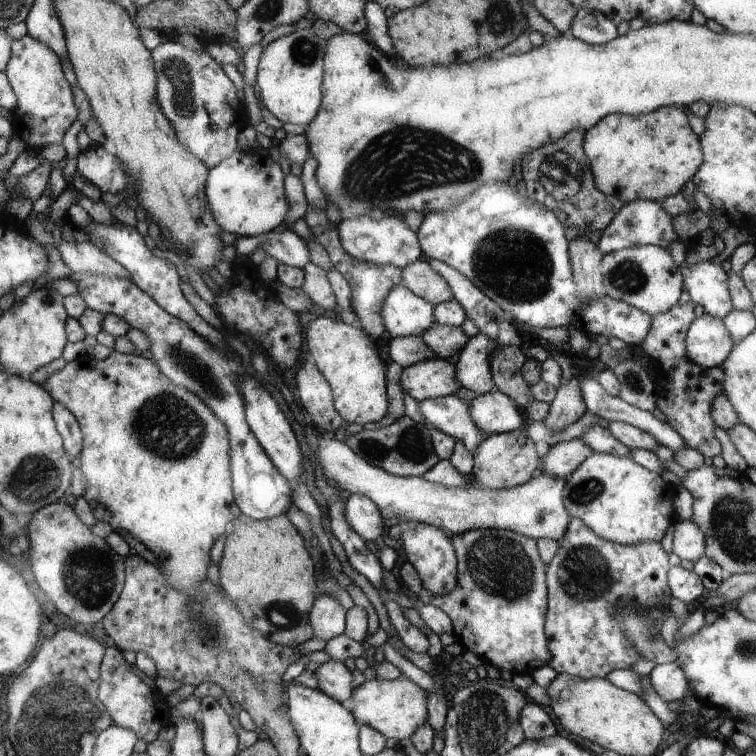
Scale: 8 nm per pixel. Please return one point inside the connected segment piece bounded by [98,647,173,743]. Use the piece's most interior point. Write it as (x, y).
(133, 704)

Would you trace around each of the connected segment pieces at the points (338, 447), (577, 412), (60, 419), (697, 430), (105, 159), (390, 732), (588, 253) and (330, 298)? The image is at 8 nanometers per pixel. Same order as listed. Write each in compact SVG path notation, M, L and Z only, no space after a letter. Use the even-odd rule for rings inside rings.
M317 433L315 457L330 485L351 494L370 497L381 511L385 526L410 522L438 524L450 534L464 534L474 529L504 529L533 538L558 541L566 534L571 516L564 503L565 480L562 477L536 473L524 484L509 489L484 489L472 483L465 489L447 487L427 481L423 476L399 477L371 465L333 435Z
M574 367L573 377L568 384L558 386L557 395L549 404L548 415L542 421L551 431L563 431L587 411L577 378L582 371L588 372Z
M60 401L52 402L52 417L65 439L65 448L69 455L78 458L83 447L83 434L76 417Z
M682 291L681 298L669 311L655 314L653 326L641 344L657 368L656 395L658 410L668 418L668 424L683 438L685 446L700 452L708 458L721 454L722 447L714 430L716 423L712 416L713 400L723 393L725 372L721 366L702 368L688 358L686 335L690 323L695 319L695 302L689 292Z
M86 148L77 157L77 170L102 193L121 193L128 184L121 166L110 154L110 149Z
M406 677L394 680L365 680L354 692L354 698L355 706L349 710L357 717L360 725L371 726L387 737L399 741L412 738L418 728L428 722L427 692Z
M572 239L569 242L569 256L572 258L573 280L578 292L584 295L605 294L600 261L603 252L590 240Z
M306 263L302 290L311 298L313 304L322 306L324 310L332 310L336 306L336 295L326 276L327 272L313 263Z

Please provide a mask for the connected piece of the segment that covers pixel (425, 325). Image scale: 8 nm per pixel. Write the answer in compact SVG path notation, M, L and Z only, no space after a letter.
M398 284L383 305L385 328L393 337L420 337L436 322L435 306Z

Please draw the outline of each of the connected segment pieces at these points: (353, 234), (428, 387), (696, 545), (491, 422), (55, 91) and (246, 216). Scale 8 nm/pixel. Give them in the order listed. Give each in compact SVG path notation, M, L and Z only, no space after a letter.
M385 214L380 221L373 220L369 215L353 218L350 220L340 221L336 227L340 230L341 245L350 256L362 262L369 262L377 265L394 265L401 269L406 268L415 260L422 256L423 250L420 250L418 238L412 230L408 230L404 218L398 214Z
M432 357L404 367L399 380L406 394L418 403L426 399L440 399L456 395L463 387L453 359Z
M692 519L678 520L674 526L672 548L676 556L688 562L700 560L705 555L705 536L702 530Z
M498 390L484 393L469 404L473 419L486 434L514 432L527 421L522 408Z
M30 35L14 39L12 52L13 56L4 71L17 96L17 106L9 121L14 136L20 136L26 148L41 152L50 144L62 142L66 130L76 120L78 109L77 104L74 104L75 98L72 98L73 85L65 76L57 53Z
M264 147L248 152L238 150L217 167L209 169L208 203L221 230L239 237L257 237L283 227L290 215L284 177L280 165Z

